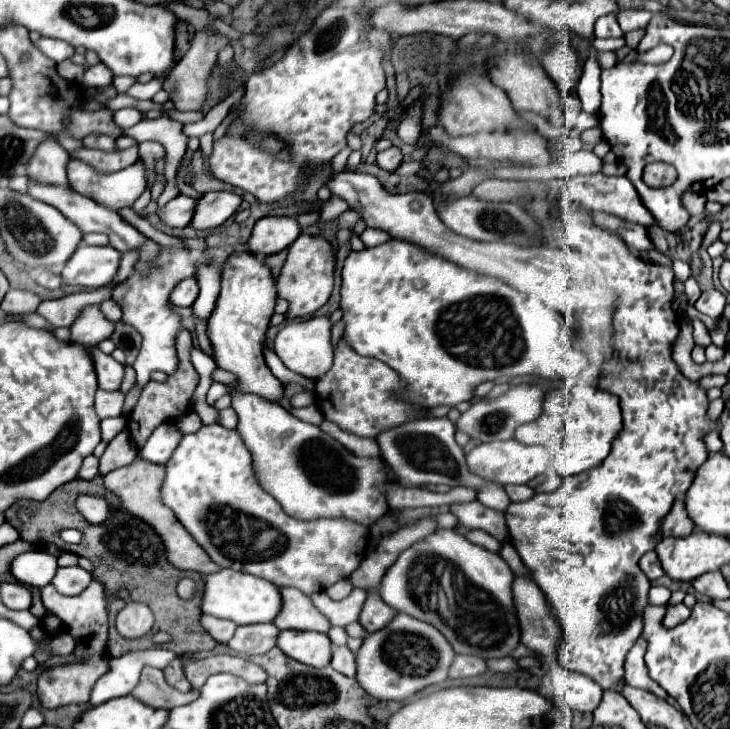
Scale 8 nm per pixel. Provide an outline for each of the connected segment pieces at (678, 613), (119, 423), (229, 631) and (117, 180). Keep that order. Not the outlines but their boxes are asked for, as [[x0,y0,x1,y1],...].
[[662,604,690,628],[100,416,126,442],[200,616,236,642],[68,158,146,210]]

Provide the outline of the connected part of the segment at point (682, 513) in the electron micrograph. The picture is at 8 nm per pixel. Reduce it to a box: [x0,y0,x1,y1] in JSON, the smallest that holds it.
[660,496,694,538]

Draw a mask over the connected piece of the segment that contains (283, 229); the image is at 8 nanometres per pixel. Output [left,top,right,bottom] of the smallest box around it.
[246,218,300,258]

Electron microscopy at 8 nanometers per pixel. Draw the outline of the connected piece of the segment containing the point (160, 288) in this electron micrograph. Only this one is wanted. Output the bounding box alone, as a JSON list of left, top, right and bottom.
[112,248,194,388]

